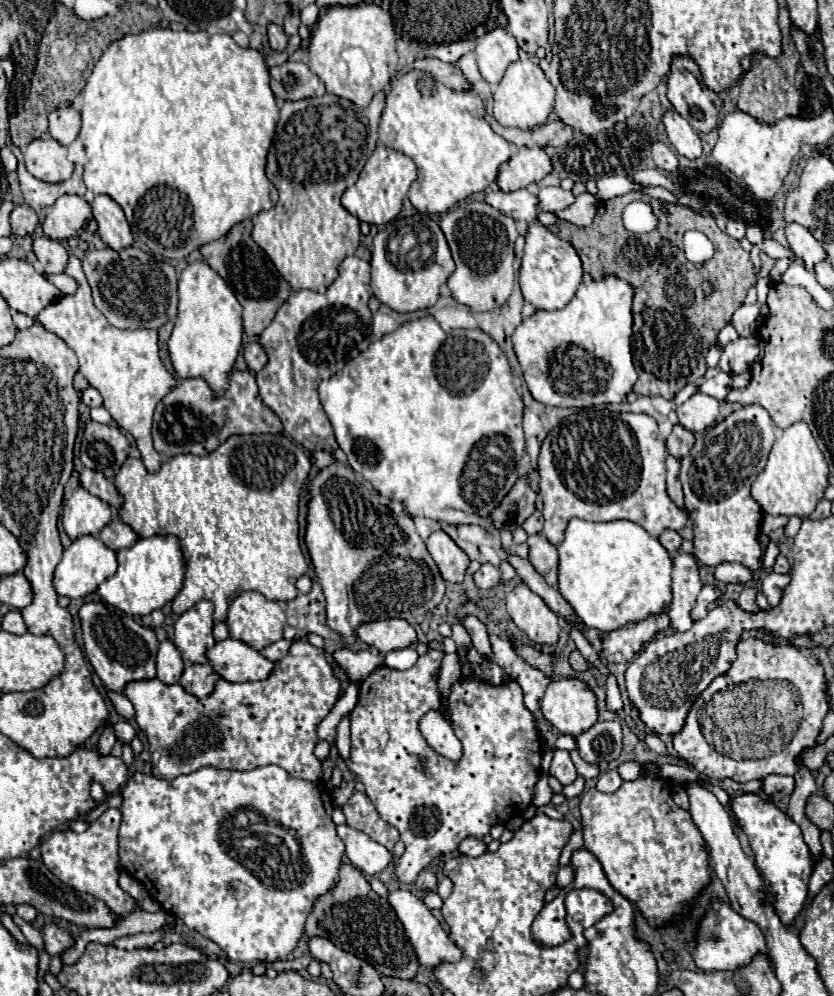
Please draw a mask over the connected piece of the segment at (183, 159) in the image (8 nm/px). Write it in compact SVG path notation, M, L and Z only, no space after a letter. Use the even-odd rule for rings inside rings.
M155 28L143 30L139 34L129 34L123 40L113 42L95 64L87 86L83 88L83 108L81 108L83 126L79 138L87 152L87 164L83 172L83 180L87 190L95 196L107 194L111 196L125 212L127 222L133 228L133 234L149 246L151 252L161 254L163 258L181 260L189 256L201 244L219 240L225 236L235 224L245 218L253 218L261 210L269 210L277 204L275 186L265 176L265 158L271 146L271 138L275 134L275 124L279 120L279 108L275 96L269 88L269 70L267 64L255 48L241 48L233 42L229 34L207 34L207 32L175 32L169 28Z

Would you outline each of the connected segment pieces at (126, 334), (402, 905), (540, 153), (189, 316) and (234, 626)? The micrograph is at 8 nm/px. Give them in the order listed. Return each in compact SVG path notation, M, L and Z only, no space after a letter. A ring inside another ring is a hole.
M69 256L65 274L75 278L77 292L69 296L61 296L57 302L49 304L37 318L23 316L19 312L13 314L13 322L17 328L31 326L33 322L41 322L47 330L53 330L65 344L77 354L79 372L85 380L97 388L103 396L103 406L109 410L111 418L125 428L133 438L141 452L141 460L149 474L159 472L163 464L163 456L153 448L151 440L151 422L155 406L175 388L175 378L165 368L159 358L157 346L157 330L121 330L107 322L107 318L95 308L91 298L91 288L81 270L81 262L75 256Z
M399 888L399 890L389 892L389 904L393 906L397 918L403 922L405 932L407 932L407 936L409 936L409 940L411 940L411 944L413 944L417 956L419 956L421 966L431 966L431 968L433 968L435 964L439 964L439 962L443 962L443 960L445 960L445 962L455 962L455 960L459 960L459 956L461 956L459 948L455 948L455 946L449 942L449 938L447 938L447 934L443 932L441 924L439 924L437 918L431 914L431 910L423 904L423 900L419 900L413 892Z
M519 148L509 162L499 168L497 186L501 192L515 192L543 180L551 172L551 160L543 148Z
M191 262L183 268L179 278L179 314L173 334L167 342L175 372L181 378L205 378L217 396L227 388L227 374L239 354L243 338L241 304L227 282L209 268L207 262Z
M243 592L229 602L225 624L233 640L241 640L253 650L259 650L283 638L287 620L277 602L267 600L259 592Z

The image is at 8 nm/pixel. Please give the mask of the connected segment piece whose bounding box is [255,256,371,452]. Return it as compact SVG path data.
M347 256L337 270L339 276L325 294L313 290L291 294L277 310L273 322L259 336L259 344L269 358L263 370L255 374L261 400L279 416L285 436L299 442L309 452L337 450L333 428L317 396L319 382L337 374L345 366L353 342L357 342L357 352L363 352L371 342L371 312L367 308L369 292L365 286L365 282L369 282L369 262L357 256Z

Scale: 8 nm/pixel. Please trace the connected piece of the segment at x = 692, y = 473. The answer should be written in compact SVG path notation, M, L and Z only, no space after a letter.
M743 406L723 422L703 432L691 452L681 458L681 484L685 506L695 524L695 556L707 566L741 562L749 570L761 568L761 546L757 542L763 510L751 498L751 484L765 468L767 454L775 442L775 424L765 408Z

